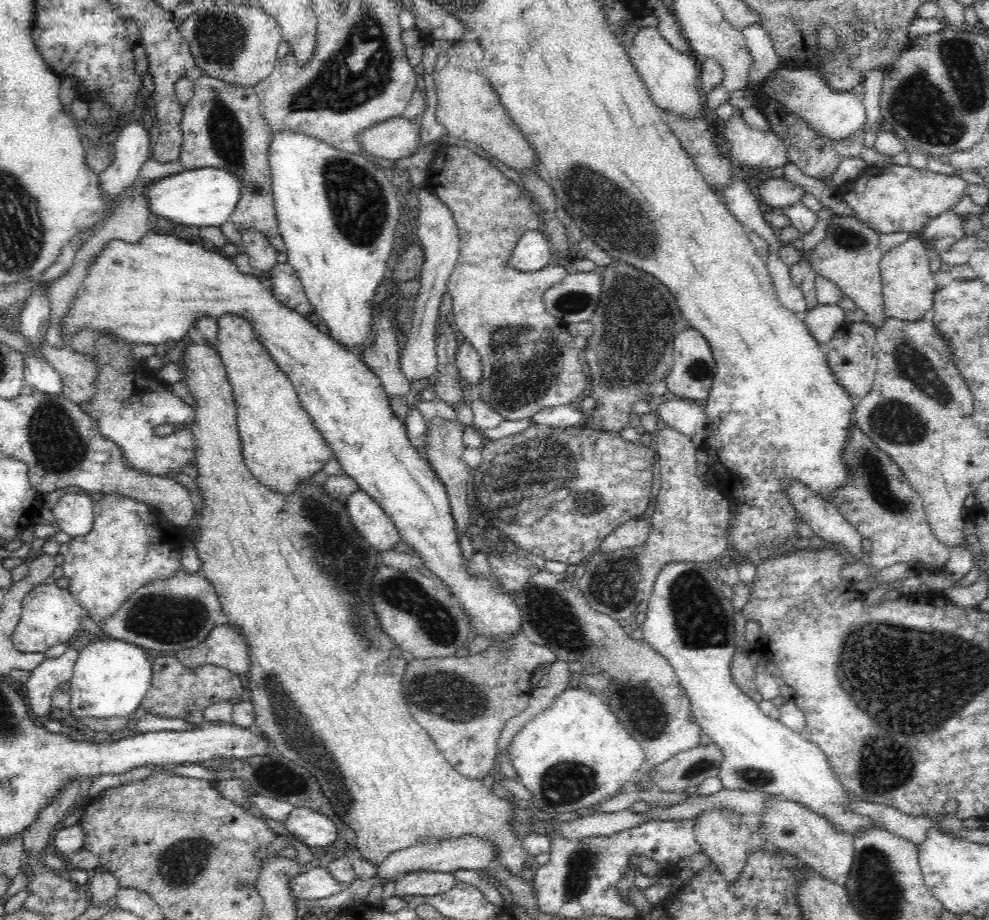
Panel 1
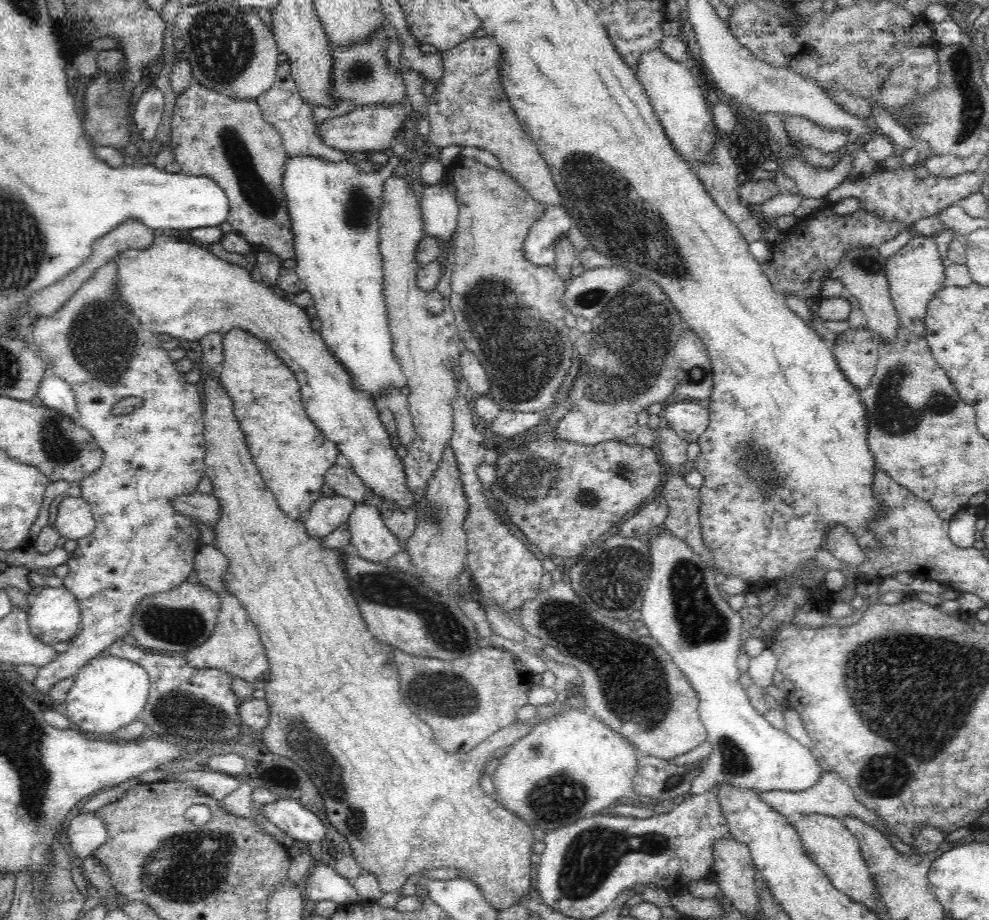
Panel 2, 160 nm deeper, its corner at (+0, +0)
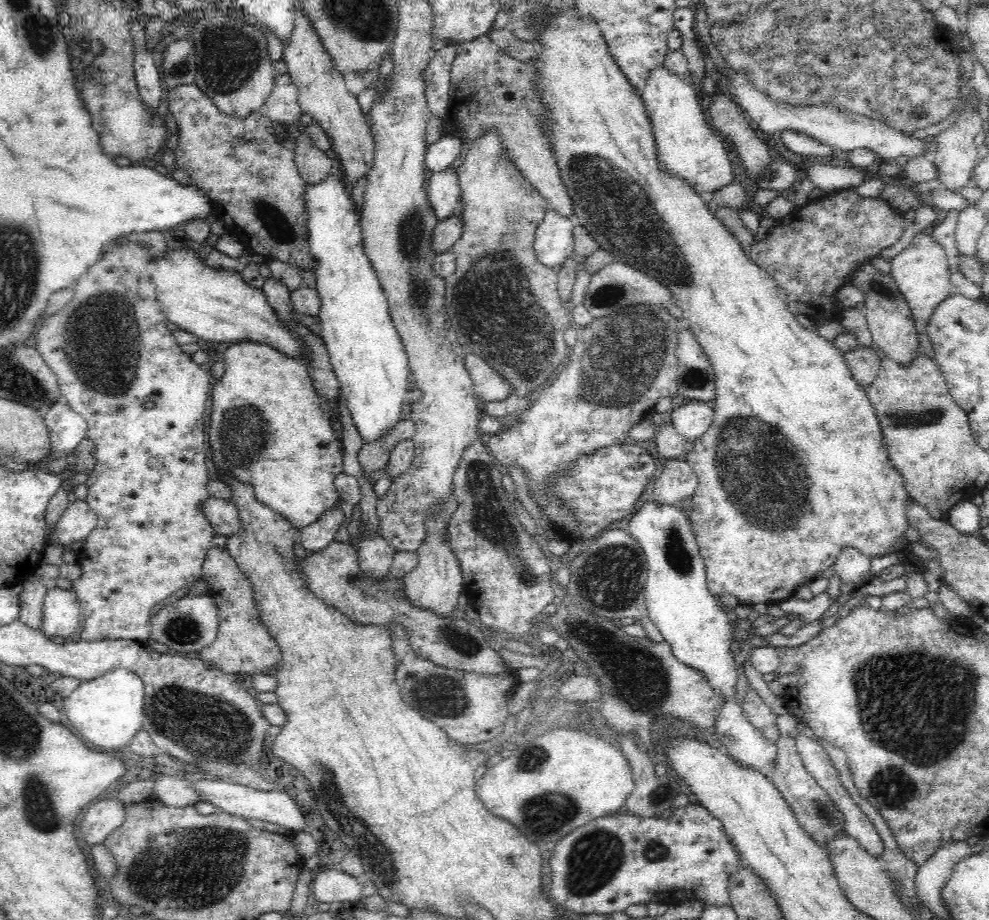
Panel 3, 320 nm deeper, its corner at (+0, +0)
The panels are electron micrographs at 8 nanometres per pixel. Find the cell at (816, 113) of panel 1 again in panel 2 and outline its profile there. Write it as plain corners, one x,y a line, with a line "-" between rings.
786,117
783,122
790,142
798,148
816,147
816,150
828,154
832,151
843,152
848,147
850,139
847,134
821,128
806,117

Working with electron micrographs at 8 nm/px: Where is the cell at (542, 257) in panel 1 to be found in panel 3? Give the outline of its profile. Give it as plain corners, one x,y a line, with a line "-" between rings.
548,209
535,232
533,249
544,267
557,269
566,259
576,258
572,220

